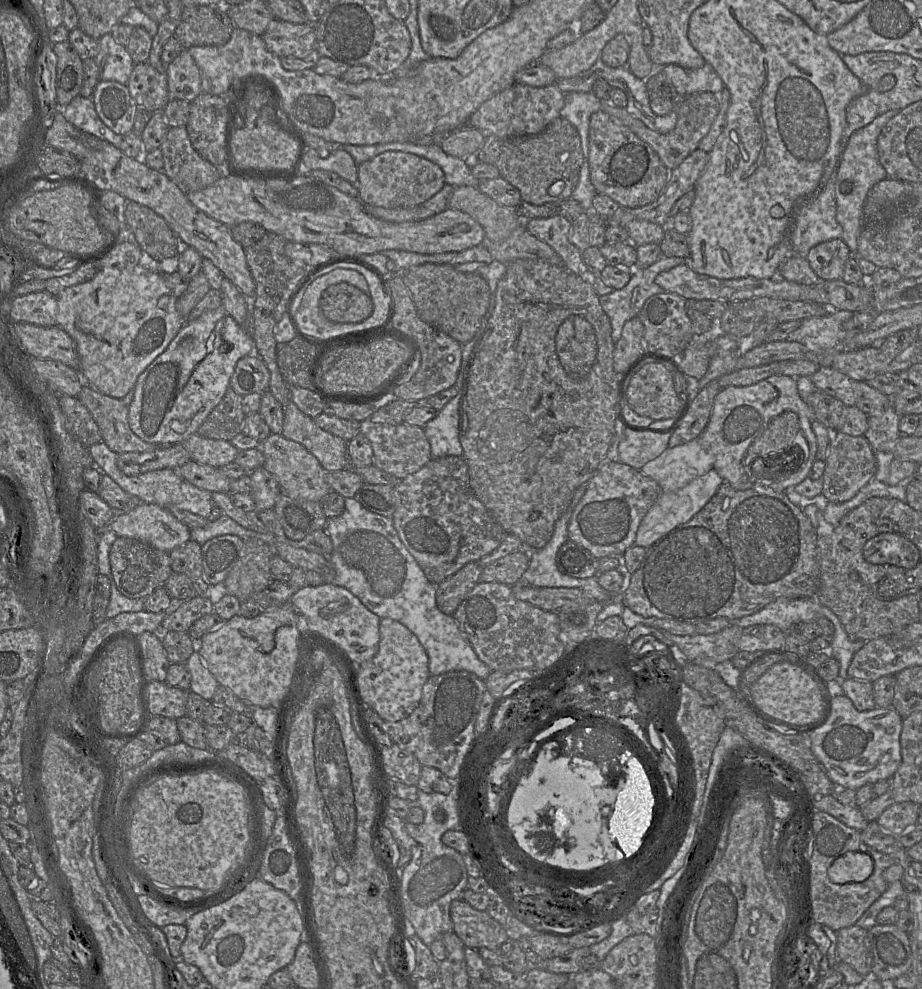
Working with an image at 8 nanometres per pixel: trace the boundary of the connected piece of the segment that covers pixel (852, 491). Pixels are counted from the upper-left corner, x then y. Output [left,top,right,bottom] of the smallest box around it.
[822,430,877,503]

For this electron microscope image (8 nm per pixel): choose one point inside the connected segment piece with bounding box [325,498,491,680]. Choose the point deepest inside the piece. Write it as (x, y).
(370, 560)

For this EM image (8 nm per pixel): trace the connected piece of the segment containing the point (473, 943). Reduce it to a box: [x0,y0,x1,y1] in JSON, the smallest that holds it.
[450,898,509,951]

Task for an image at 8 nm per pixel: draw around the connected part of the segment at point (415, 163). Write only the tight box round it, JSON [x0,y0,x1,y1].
[358,151,444,207]

